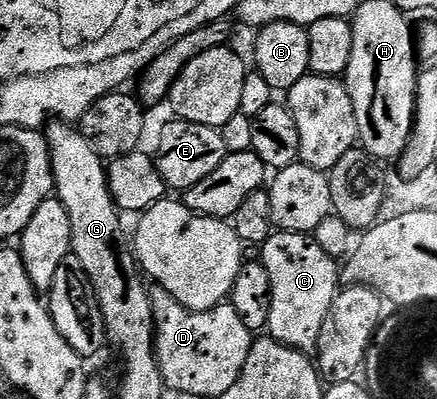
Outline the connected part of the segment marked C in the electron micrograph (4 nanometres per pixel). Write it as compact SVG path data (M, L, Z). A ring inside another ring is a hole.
M274 231L266 244L260 245L259 259L271 278L271 318L268 335L306 354L316 353L323 322L339 291L339 264L304 232Z

